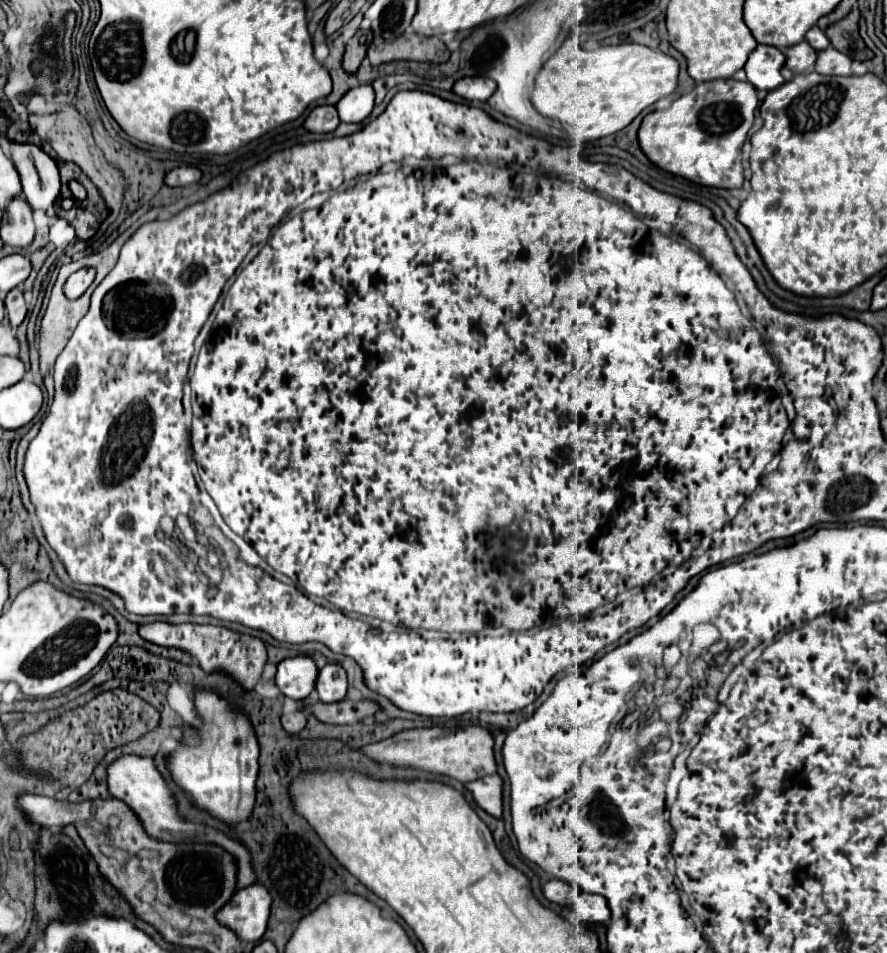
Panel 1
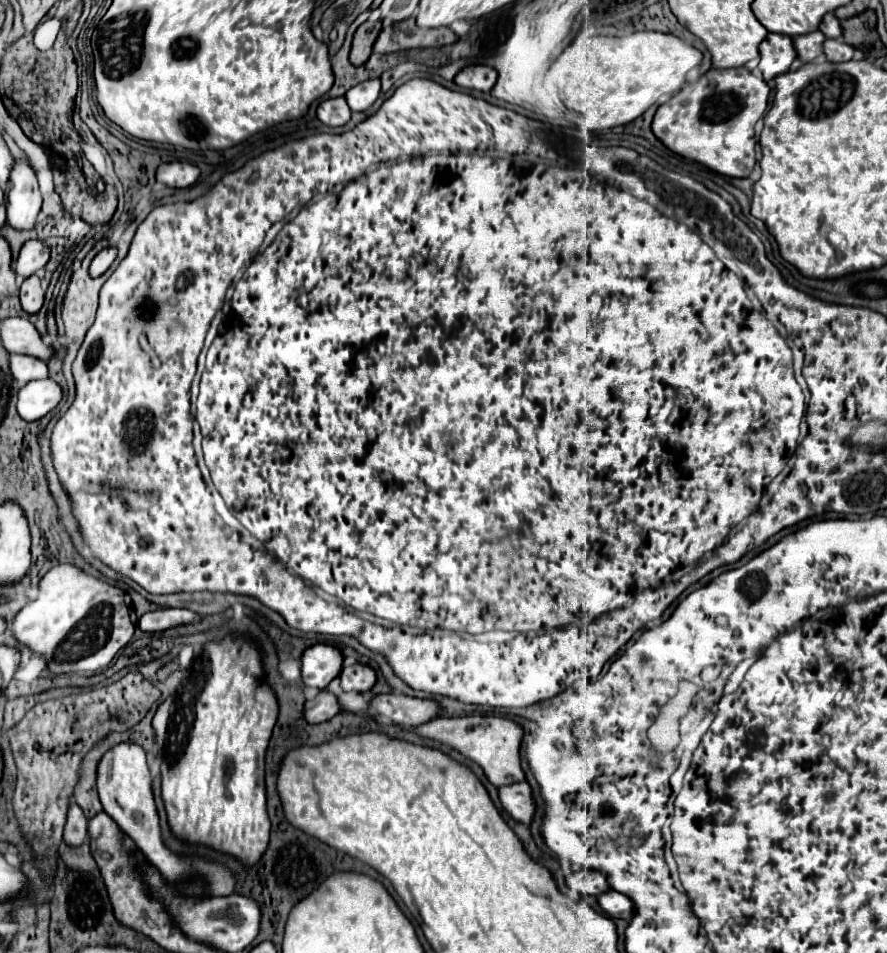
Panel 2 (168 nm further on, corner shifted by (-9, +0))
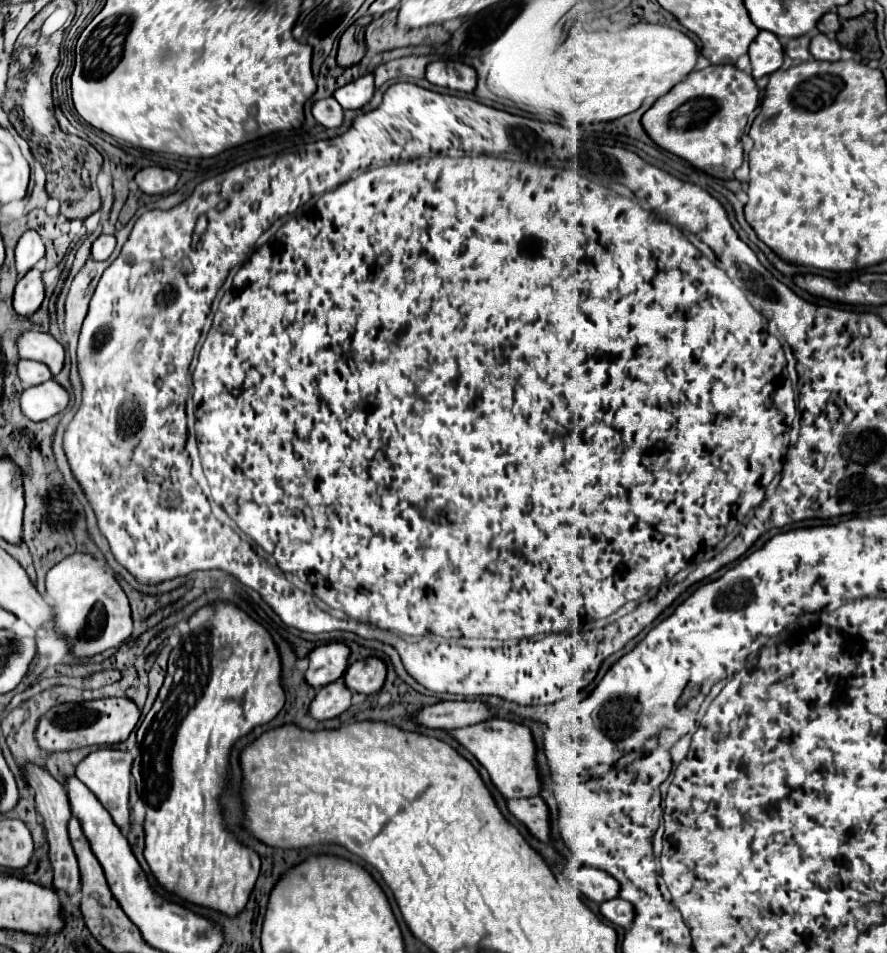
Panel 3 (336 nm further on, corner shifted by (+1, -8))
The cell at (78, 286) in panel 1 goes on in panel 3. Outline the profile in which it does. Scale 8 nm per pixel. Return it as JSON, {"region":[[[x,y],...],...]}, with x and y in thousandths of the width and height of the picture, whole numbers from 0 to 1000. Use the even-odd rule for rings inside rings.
{"region":[[[113,247],[106,255],[104,255],[104,270],[110,274],[117,274],[124,270],[124,265],[131,259],[131,249],[129,247]]]}

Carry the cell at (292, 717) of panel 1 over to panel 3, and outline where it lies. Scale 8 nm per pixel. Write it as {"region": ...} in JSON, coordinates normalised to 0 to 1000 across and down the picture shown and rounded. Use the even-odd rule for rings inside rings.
{"region":[[[388,712],[374,715],[356,725],[356,731],[349,740],[349,750],[356,754],[377,754],[388,748],[397,738],[397,725],[388,721]]]}

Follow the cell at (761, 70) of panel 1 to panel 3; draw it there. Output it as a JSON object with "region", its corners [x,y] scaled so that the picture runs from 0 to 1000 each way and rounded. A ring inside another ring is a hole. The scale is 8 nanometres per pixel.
{"region":[[[857,33],[855,39],[846,47],[846,66],[848,66],[848,81],[857,83],[861,79],[868,79],[879,72],[884,51],[879,41],[873,35]]]}

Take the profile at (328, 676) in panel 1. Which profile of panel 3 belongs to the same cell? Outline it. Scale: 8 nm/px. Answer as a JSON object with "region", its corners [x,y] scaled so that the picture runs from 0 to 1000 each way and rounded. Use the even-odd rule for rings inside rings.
{"region":[[[415,689],[397,696],[388,708],[390,719],[404,727],[424,727],[435,715],[435,696],[426,689]]]}

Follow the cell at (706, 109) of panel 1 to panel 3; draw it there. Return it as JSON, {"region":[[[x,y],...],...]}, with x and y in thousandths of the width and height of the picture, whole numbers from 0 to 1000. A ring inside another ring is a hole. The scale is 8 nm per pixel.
{"region":[[[800,68],[791,75],[780,75],[771,85],[758,91],[753,100],[744,102],[726,119],[724,131],[742,154],[773,167],[778,173],[791,177],[803,186],[828,188],[828,179],[837,173],[837,165],[839,165],[837,142],[841,137],[843,121],[855,112],[855,100],[857,100],[857,93],[843,75],[834,75],[828,68]]]}

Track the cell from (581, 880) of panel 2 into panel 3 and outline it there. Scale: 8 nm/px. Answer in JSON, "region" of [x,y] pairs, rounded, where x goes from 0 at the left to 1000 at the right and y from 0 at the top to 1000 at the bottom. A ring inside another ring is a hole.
{"region":[[[654,910],[643,918],[643,922],[663,943],[672,948],[692,943],[699,935],[699,927],[688,916],[670,910]]]}

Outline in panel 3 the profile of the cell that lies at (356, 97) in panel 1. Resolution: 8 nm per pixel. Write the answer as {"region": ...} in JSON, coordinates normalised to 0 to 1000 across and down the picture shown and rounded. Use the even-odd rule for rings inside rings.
{"region":[[[415,77],[410,81],[404,81],[401,85],[395,85],[392,89],[379,93],[377,102],[388,114],[406,114],[410,112],[422,100],[422,79]]]}

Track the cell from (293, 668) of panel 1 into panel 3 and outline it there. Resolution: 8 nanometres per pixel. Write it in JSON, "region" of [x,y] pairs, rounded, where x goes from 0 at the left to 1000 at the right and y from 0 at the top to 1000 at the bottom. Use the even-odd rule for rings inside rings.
{"region":[[[368,675],[356,679],[349,685],[349,700],[345,704],[345,715],[352,721],[365,721],[379,715],[392,702],[392,689],[395,681],[388,675]]]}

